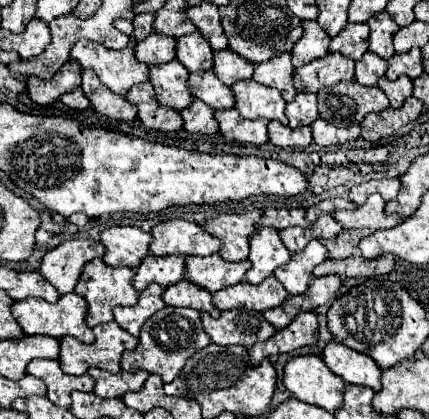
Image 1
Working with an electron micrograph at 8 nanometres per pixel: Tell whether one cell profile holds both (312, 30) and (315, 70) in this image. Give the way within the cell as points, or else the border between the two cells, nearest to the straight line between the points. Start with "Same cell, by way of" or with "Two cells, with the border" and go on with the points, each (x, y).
Two cells, with the border (295, 68), (302, 67), (302, 65), (307, 65), (308, 63), (310, 63), (310, 61), (325, 57), (329, 52)

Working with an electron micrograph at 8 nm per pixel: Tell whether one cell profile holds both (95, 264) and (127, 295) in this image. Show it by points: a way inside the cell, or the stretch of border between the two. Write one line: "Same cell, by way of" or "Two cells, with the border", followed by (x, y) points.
Same cell, by way of (118, 291), (127, 296)

